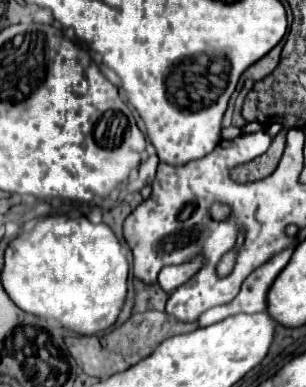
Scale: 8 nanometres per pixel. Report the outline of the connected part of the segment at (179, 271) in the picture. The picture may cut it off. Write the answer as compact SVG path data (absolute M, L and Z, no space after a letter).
M196 257L192 263L184 263L184 265L176 265L176 267L164 267L158 273L158 285L166 293L172 293L176 287L180 287L184 281L188 281L203 266L204 257Z

